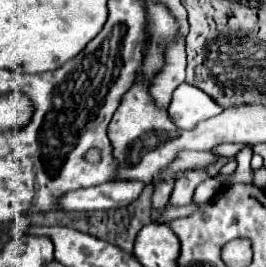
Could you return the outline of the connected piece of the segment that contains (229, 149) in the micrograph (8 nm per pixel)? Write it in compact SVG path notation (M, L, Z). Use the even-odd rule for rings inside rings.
M226 143L215 147L214 149L211 150L211 152L217 156L233 157L243 147L245 147L244 144Z

